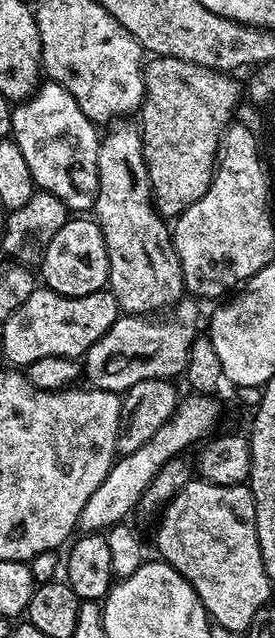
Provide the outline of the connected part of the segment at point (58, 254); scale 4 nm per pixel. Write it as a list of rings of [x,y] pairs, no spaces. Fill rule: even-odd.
[[[70,217],[66,225],[54,233],[50,245],[46,245],[44,257],[38,264],[38,275],[49,291],[66,297],[86,297],[108,287],[109,269],[108,250],[100,224],[92,217]]]

